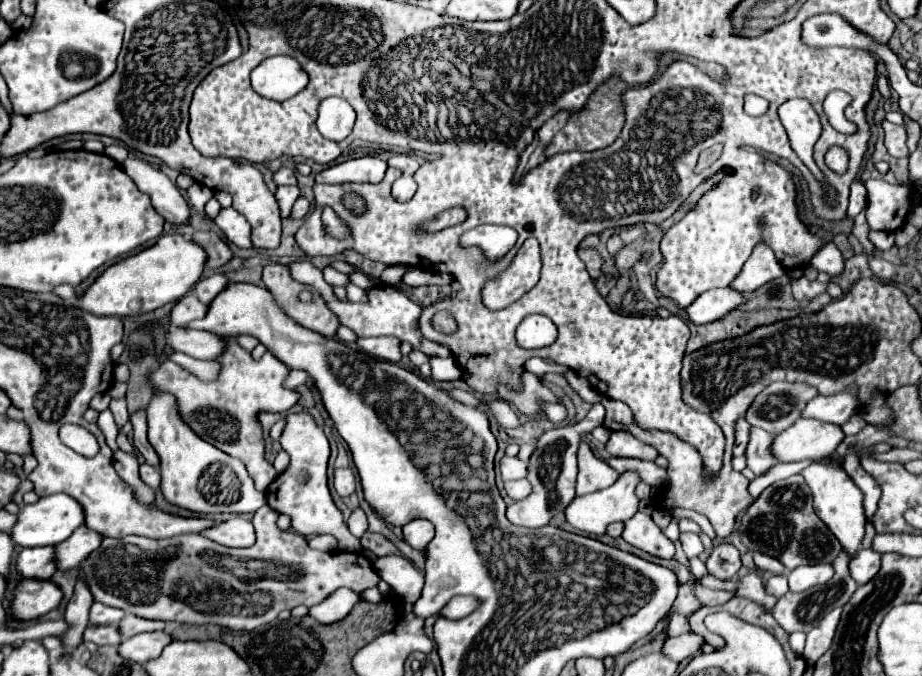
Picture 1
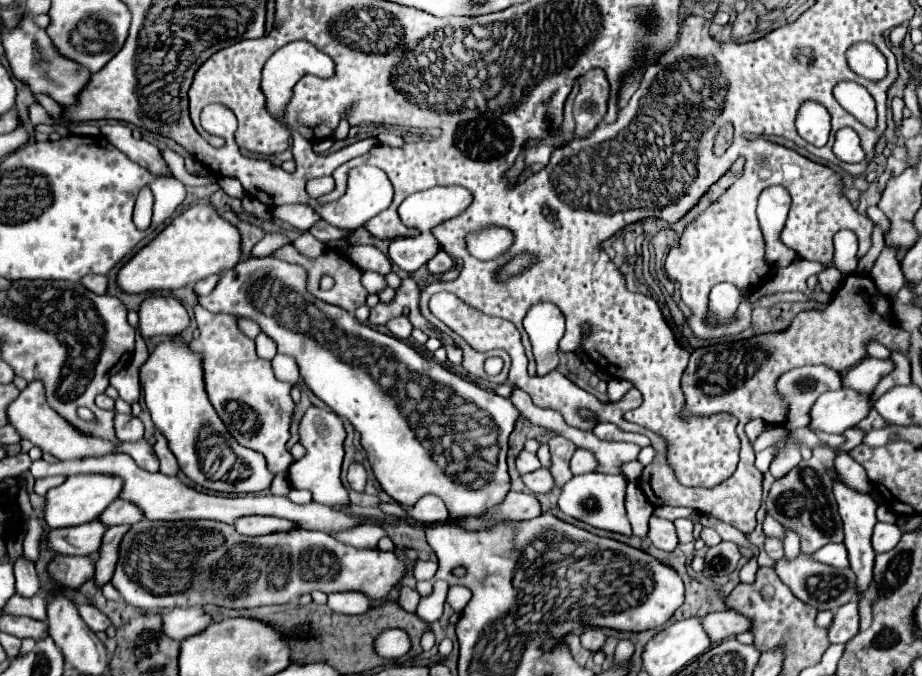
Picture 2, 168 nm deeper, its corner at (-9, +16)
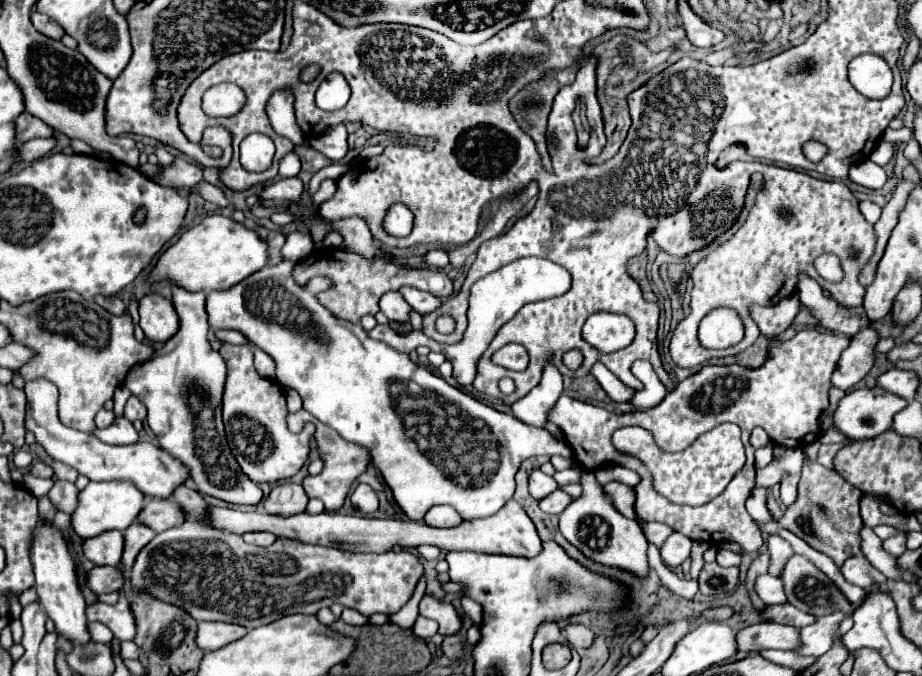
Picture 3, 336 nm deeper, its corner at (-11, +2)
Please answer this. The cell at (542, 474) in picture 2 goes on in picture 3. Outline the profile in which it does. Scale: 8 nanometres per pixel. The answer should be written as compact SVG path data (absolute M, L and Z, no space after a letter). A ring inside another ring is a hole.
M556 490L548 498L540 500L540 508L548 514L562 514L562 510L566 510L570 502L572 502L572 496L568 496L564 490Z

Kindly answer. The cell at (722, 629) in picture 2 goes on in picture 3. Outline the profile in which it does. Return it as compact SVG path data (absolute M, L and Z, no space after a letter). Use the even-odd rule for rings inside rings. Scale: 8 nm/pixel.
M762 622L740 630L736 638L738 648L744 652L760 652L764 648L794 650L800 646L800 628L776 622Z

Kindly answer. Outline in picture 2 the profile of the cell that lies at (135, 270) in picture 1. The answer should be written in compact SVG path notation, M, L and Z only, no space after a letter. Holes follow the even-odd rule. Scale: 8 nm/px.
M196 204L174 218L152 242L138 250L118 272L116 282L126 294L176 290L210 274L224 274L240 260L240 232L220 218L210 204Z

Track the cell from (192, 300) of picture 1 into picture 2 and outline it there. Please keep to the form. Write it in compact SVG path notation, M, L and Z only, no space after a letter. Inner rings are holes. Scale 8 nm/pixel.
M196 304L194 318L200 322L200 336L198 340L192 340L188 348L202 358L204 386L210 404L216 408L218 416L238 444L262 452L272 474L286 472L294 462L292 454L286 450L286 442L290 438L290 416L294 412L294 402L290 396L292 384L274 376L270 360L258 358L254 340L244 336L244 332L238 328L236 316L212 314Z

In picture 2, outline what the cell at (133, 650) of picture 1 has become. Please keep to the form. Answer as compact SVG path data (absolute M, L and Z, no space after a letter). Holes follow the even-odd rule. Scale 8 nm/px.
M174 608L162 618L162 632L172 640L184 640L202 632L210 624L210 616L202 608Z

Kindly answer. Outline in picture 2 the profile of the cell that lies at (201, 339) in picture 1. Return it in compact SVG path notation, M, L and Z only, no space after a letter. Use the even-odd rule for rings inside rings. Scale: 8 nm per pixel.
M150 296L140 306L140 334L150 336L176 336L190 326L186 308L172 296Z

